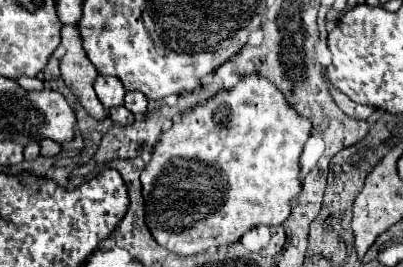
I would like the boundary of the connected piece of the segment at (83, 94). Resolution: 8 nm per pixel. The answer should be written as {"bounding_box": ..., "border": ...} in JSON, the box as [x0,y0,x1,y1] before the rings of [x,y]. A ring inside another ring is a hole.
{"bounding_box":[60,25,108,119],"border":[[[76,25],[62,27],[62,47],[66,49],[64,57],[60,59],[60,73],[66,81],[68,89],[76,95],[80,105],[96,119],[104,119],[108,113],[98,101],[94,93],[94,81],[98,77],[94,65],[88,61],[82,49],[82,37]]]}

